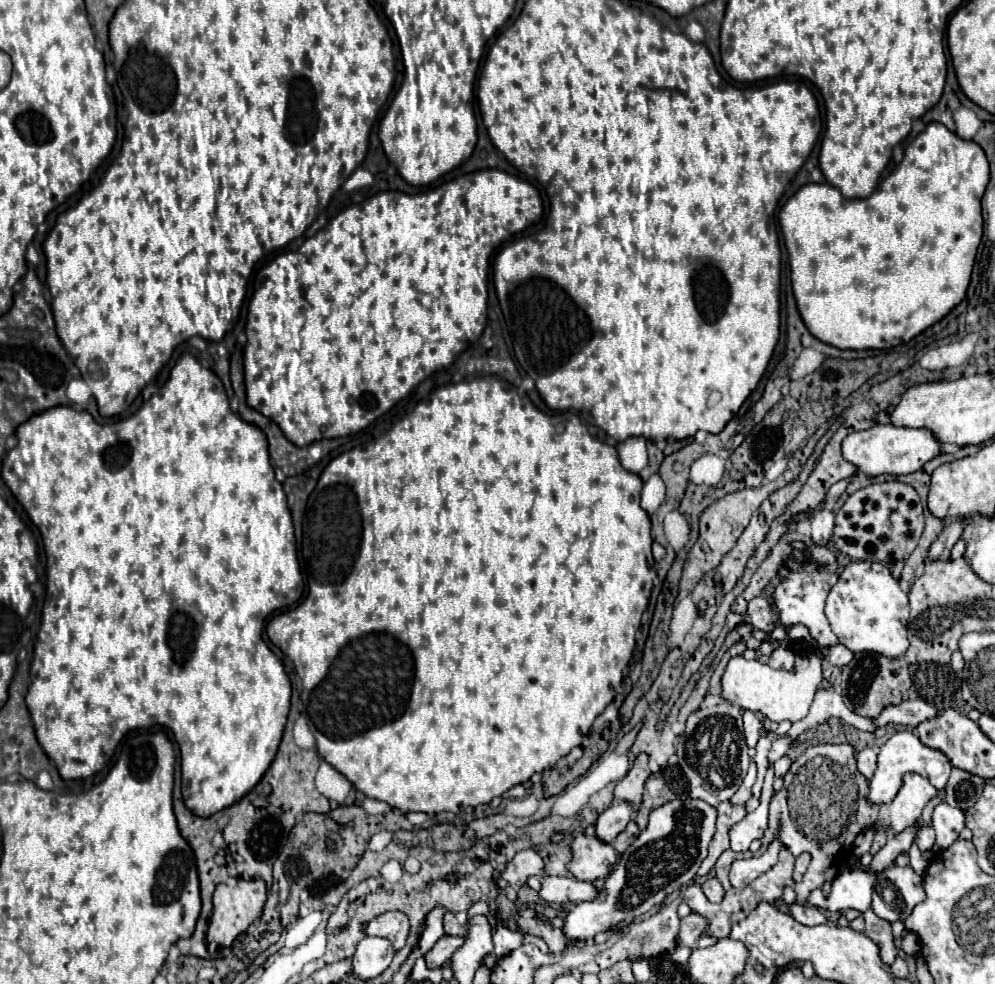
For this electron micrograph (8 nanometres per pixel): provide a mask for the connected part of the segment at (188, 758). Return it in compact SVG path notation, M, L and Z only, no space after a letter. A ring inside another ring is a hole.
M182 354L176 362L176 366L170 370L170 376L168 380L164 382L164 386L158 390L158 394L150 396L130 418L124 418L124 420L118 420L118 422L112 422L112 424L98 424L86 410L74 410L72 406L56 406L56 410L44 410L44 414L36 414L36 418L32 418L32 422L24 422L24 426L18 426L16 428L16 438L18 438L18 444L6 454L4 458L4 464L2 464L2 478L4 482L8 484L8 488L12 490L12 494L18 498L18 502L26 508L26 512L20 509L21 506L18 502L10 503L14 507L15 512L29 527L32 526L31 531L37 542L37 553L38 553L38 567L41 571L38 578L45 579L46 572L46 556L48 556L48 590L46 590L46 602L44 602L44 610L42 610L42 624L40 624L40 632L38 632L38 640L36 640L36 648L34 648L34 658L32 658L32 666L30 666L30 688L28 688L28 694L26 694L26 704L28 704L28 710L32 714L32 720L34 720L34 728L36 728L36 738L40 742L40 746L44 748L44 752L48 754L48 758L56 764L60 776L64 780L78 780L78 778L88 778L92 774L96 774L98 770L102 770L110 758L100 758L100 756L112 756L118 742L124 738L124 734L128 730L134 730L134 728L150 728L150 726L156 726L156 724L164 724L176 738L178 746L180 746L180 756L182 756L182 794L184 794L184 802L186 806L194 812L194 814L200 814L200 816L210 816L234 802L238 802L244 794L248 794L258 782L260 778L264 776L264 772L268 770L270 762L274 760L276 756L276 750L280 746L280 738L282 738L282 730L284 730L284 724L286 724L286 716L288 716L288 710L290 710L290 678L288 674L284 672L282 668L282 662L278 660L278 656L272 652L272 650L266 650L266 644L262 638L262 631L266 618L274 612L274 610L282 610L294 602L298 602L302 598L302 576L300 576L300 568L298 568L298 558L296 558L296 544L295 544L295 532L292 522L292 516L290 516L290 508L286 504L286 494L282 490L282 484L276 480L274 476L274 468L270 464L270 456L268 456L268 440L266 440L266 434L258 428L258 426L252 426L250 422L244 422L240 416L236 416L230 406L228 406L228 396L224 392L224 386L222 386L222 380L208 368L202 368L198 364L198 360L190 354ZM72 528L74 528L74 562L72 562ZM182 592L182 628L180 628L180 610L178 610L178 602L176 602L176 596L174 594L180 594Z

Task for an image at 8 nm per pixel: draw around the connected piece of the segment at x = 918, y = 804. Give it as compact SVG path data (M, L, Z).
M906 774L902 788L890 802L890 828L898 834L920 818L922 808L936 796L936 788L920 774Z

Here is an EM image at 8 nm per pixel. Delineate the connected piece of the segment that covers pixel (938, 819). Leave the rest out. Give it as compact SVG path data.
M940 802L932 814L932 828L936 830L936 848L946 850L956 842L960 830L964 828L964 812Z

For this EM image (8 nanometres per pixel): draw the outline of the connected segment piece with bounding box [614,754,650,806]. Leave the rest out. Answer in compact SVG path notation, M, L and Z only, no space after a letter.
M638 754L628 770L628 774L616 784L614 788L614 796L620 800L628 800L634 806L638 806L642 802L642 790L644 790L644 782L650 776L650 768L648 768L648 756L646 754Z

